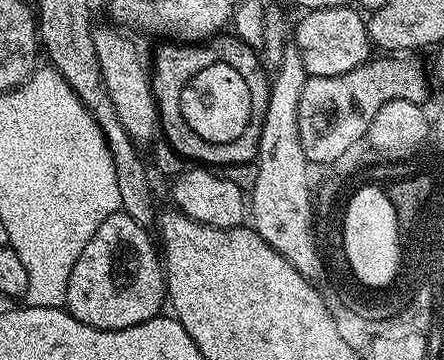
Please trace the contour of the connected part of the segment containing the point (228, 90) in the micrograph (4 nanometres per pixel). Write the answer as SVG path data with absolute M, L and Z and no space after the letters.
M206 67L186 83L186 91L182 91L182 112L186 114L188 126L202 135L202 139L210 143L230 143L242 136L250 123L250 91L234 67Z

